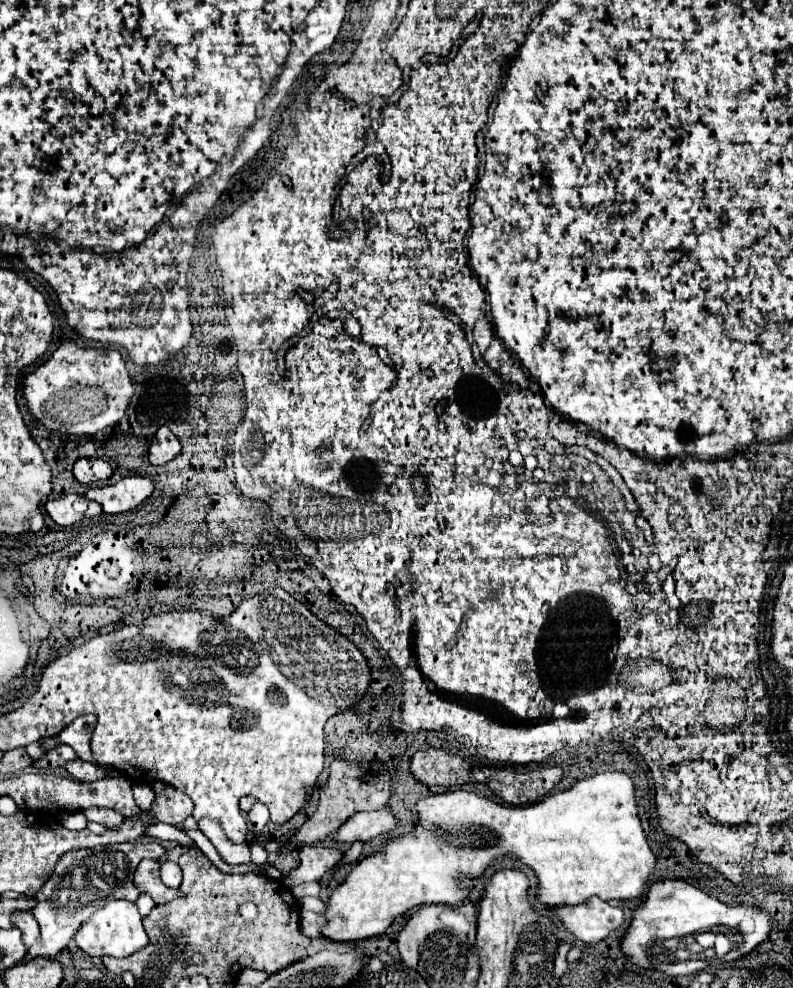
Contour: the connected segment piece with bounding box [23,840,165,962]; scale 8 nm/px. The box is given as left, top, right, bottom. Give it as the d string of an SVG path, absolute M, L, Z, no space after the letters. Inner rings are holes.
M151 840L151 842L139 842L139 844L107 844L107 846L95 846L95 848L83 848L83 850L71 850L59 858L59 862L53 868L53 874L47 878L47 882L41 886L41 890L35 894L35 908L33 916L39 922L41 938L37 944L33 944L23 958L23 962L33 960L35 956L47 956L53 958L61 950L65 950L75 936L75 932L89 920L99 908L103 908L109 900L131 900L135 902L139 896L139 890L133 884L135 868L141 860L161 860L165 854L165 848Z

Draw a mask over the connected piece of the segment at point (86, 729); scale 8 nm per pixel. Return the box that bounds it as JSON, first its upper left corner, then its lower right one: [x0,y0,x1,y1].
[57,714,113,772]

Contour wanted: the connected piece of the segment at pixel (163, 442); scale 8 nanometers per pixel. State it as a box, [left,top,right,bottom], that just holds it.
[149,426,181,466]

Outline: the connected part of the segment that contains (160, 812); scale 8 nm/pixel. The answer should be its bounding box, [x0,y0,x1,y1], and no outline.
[147,786,193,826]

